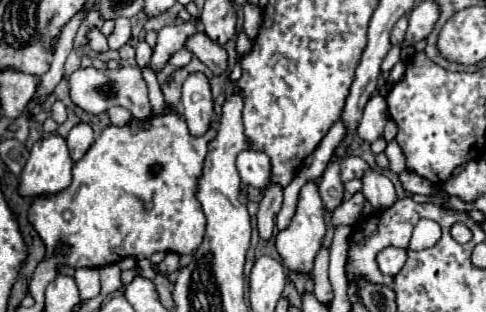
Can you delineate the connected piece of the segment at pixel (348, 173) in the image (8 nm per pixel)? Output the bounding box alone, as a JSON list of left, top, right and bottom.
[341,155,367,181]

